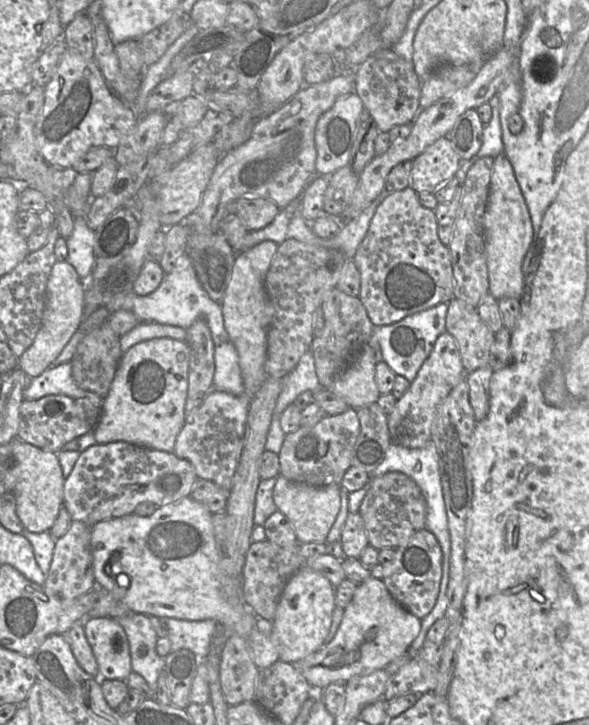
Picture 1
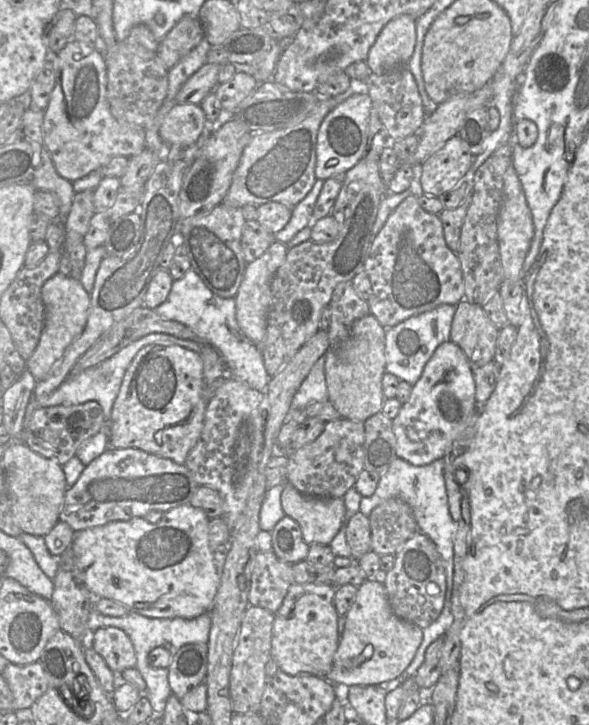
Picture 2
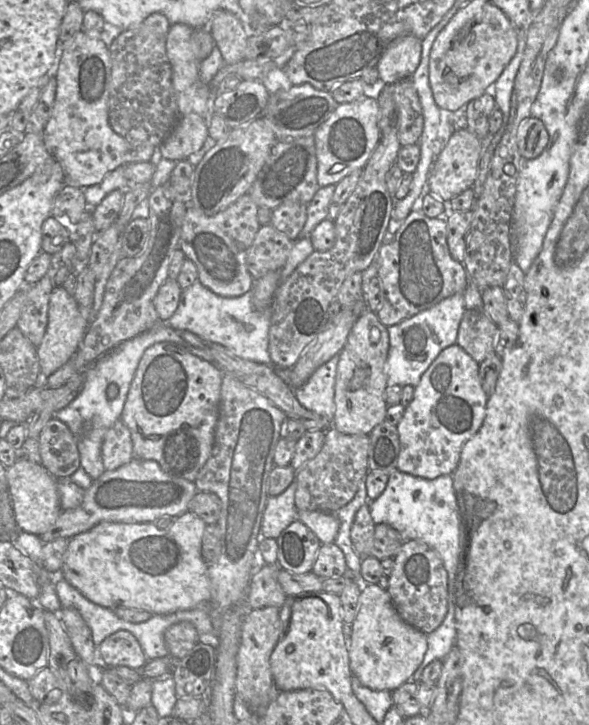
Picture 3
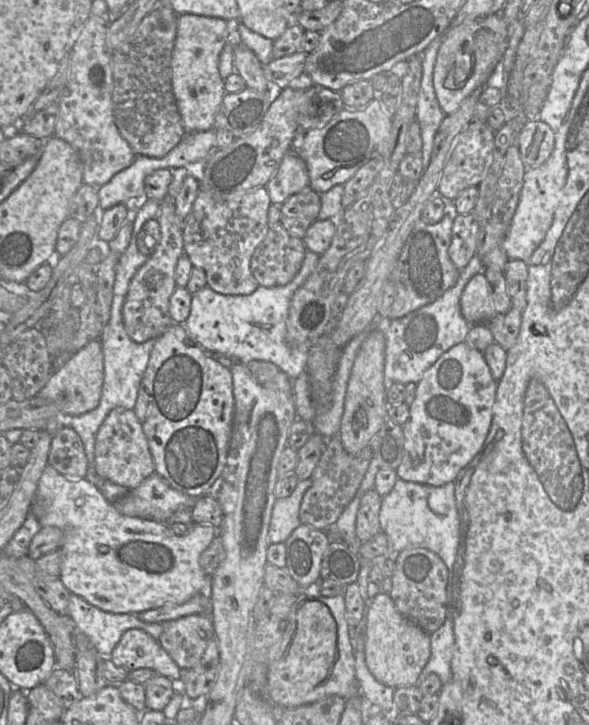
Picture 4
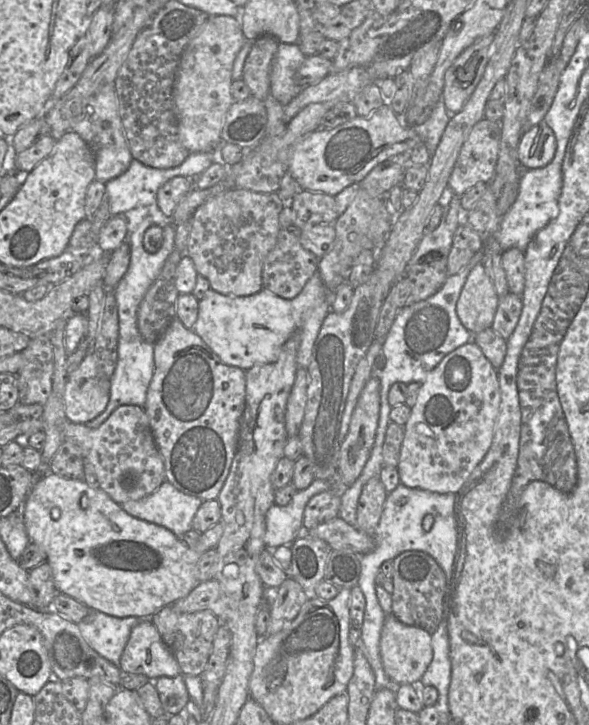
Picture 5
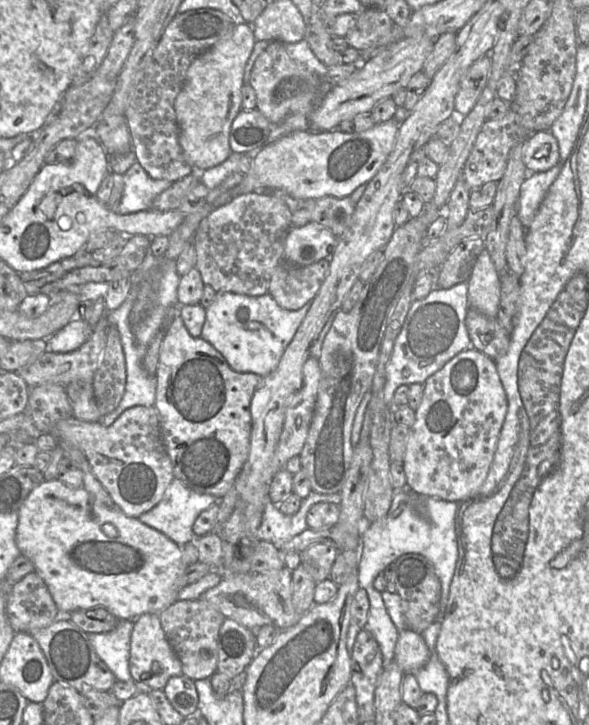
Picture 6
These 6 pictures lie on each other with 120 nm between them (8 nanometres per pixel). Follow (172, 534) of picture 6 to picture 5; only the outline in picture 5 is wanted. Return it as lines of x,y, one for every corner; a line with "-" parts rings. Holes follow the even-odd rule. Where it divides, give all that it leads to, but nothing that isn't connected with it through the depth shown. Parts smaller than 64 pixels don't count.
165,480
148,496
120,505
133,517
157,524
181,536
192,529
193,517
201,503
200,498
178,490

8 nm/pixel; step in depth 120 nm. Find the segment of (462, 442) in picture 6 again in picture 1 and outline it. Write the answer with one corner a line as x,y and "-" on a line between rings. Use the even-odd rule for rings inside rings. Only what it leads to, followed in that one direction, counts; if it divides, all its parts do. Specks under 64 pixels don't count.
443,332
437,338
430,355
422,364
408,390
397,400
393,411
388,414
388,428
392,443
418,449
431,442
431,427
438,406
451,390
466,378
466,375
456,340
449,332

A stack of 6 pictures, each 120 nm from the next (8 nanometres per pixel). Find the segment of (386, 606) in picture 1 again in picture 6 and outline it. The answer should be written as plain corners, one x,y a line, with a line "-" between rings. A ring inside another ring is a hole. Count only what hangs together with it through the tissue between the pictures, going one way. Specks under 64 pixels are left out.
410,629
399,632
394,649
394,662
404,674
414,674
426,665
430,651
420,633

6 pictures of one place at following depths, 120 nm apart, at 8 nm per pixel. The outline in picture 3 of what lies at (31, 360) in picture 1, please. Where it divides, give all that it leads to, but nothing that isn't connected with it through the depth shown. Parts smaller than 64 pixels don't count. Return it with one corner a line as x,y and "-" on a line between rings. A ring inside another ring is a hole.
54,286
48,306
48,325
41,343
37,346
37,355
41,374
50,376
62,367
77,351
89,322
83,316
75,298
62,286

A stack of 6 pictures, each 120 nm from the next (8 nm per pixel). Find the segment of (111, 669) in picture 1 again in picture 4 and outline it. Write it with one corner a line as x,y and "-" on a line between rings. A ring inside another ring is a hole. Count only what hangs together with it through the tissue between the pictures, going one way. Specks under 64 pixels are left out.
133,628
125,631
109,658
116,666
129,672
149,668
176,683
181,681
182,669
158,640
141,629

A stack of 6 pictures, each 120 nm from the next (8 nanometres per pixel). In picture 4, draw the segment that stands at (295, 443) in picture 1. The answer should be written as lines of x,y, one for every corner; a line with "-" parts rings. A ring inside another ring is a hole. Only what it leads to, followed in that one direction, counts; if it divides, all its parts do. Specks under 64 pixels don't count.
337,436
327,438
325,449
311,475
312,484
303,495
299,518
301,524
321,531
333,528
337,519
354,498
373,457
371,445
355,454
348,453

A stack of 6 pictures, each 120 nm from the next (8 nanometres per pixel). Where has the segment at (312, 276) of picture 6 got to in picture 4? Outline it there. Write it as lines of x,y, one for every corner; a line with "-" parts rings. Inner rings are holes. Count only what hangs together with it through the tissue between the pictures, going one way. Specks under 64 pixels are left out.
282,225
270,226
251,257
251,272
260,286
286,285
300,270
306,252
301,238
290,234

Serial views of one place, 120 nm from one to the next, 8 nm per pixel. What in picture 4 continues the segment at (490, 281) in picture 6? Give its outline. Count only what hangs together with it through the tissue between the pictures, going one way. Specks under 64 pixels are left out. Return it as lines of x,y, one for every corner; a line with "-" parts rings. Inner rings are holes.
477,273
468,281
460,298
460,307
470,325
489,322
495,315
484,273

